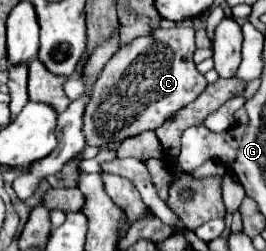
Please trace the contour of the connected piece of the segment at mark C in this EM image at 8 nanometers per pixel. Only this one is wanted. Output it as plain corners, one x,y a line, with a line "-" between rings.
171,27
171,29
157,29
153,35
137,37
123,49
119,49
103,67
99,79
93,85
93,97
89,97
83,113
83,135
87,145
97,149
107,149
109,143
123,141
127,137
141,135
143,131
155,131
163,125
163,121
199,97
205,87
207,79
197,71
193,63
195,53
195,31
191,27

